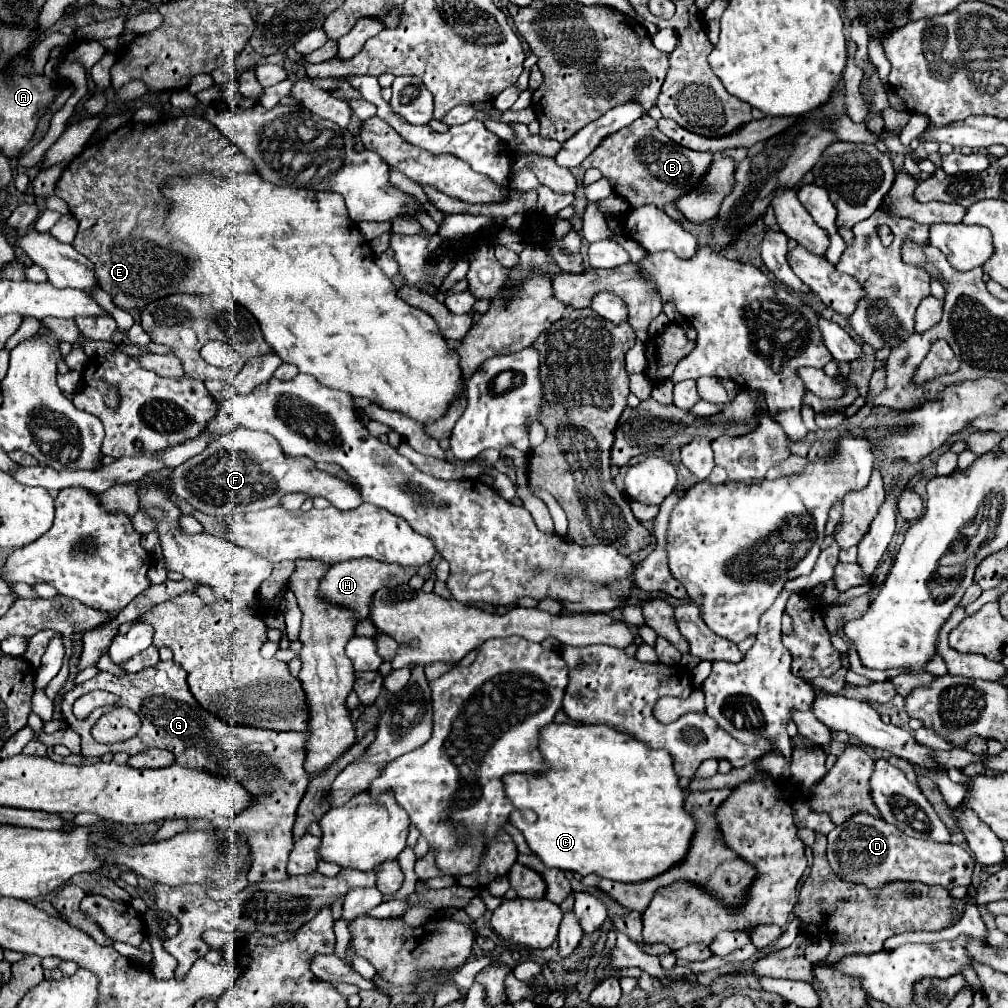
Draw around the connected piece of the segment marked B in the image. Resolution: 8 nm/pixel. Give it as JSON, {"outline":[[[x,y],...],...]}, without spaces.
{"outline":[[[641,115],[629,127],[609,135],[609,139],[605,139],[605,143],[601,143],[601,147],[597,147],[589,159],[585,159],[583,169],[599,169],[603,177],[609,179],[615,195],[627,199],[631,207],[655,205],[665,209],[673,221],[683,221],[681,211],[673,203],[687,191],[701,185],[701,179],[709,171],[713,159],[713,153],[697,153],[673,143],[657,129],[657,121],[653,121],[649,115]]]}

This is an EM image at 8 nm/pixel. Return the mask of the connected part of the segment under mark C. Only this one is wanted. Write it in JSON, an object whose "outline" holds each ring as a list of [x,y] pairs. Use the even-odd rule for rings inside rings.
{"outline":[[[551,723],[541,731],[541,743],[539,743],[539,751],[543,755],[543,759],[547,759],[547,763],[551,765],[543,777],[535,777],[535,775],[507,775],[505,777],[505,793],[511,799],[511,803],[515,805],[515,813],[511,815],[511,823],[525,835],[529,847],[535,851],[535,855],[539,855],[543,859],[543,863],[547,867],[555,867],[555,869],[563,869],[563,871],[575,871],[579,875],[599,875],[603,879],[611,879],[611,881],[621,881],[621,883],[641,883],[647,879],[653,879],[669,869],[673,869],[677,863],[681,863],[685,859],[685,855],[689,853],[689,843],[697,831],[697,823],[693,819],[691,813],[685,811],[685,793],[679,787],[679,777],[673,769],[673,757],[669,751],[665,749],[649,749],[643,741],[635,739],[633,735],[623,735],[617,729],[611,729],[607,725],[557,725]],[[531,809],[537,815],[535,823],[527,823],[527,819],[523,817],[523,811]]]}

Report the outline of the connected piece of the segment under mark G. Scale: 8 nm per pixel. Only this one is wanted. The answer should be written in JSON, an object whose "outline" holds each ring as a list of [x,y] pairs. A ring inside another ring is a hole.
{"outline":[[[159,661],[155,667],[141,669],[137,673],[125,673],[121,677],[99,671],[93,679],[71,689],[63,697],[61,711],[67,725],[81,735],[81,751],[85,757],[103,757],[105,753],[117,753],[117,751],[125,751],[127,755],[137,755],[149,747],[161,747],[161,749],[173,751],[175,761],[183,767],[205,769],[215,775],[227,773],[237,781],[241,781],[247,787],[247,791],[257,795],[257,801],[253,803],[253,807],[249,807],[249,811],[243,811],[243,815],[227,823],[231,831],[243,833],[243,839],[253,853],[253,867],[247,873],[247,879],[249,883],[283,881],[289,877],[287,859],[293,849],[291,827],[295,821],[297,805],[309,783],[309,775],[303,771],[303,761],[305,761],[303,745],[305,745],[307,733],[269,731],[269,729],[255,729],[255,727],[233,729],[199,707],[199,703],[189,693],[185,677],[187,677],[187,671],[175,661]],[[95,689],[109,691],[119,699],[115,705],[99,707],[89,715],[89,719],[79,721],[73,715],[73,703],[81,695]],[[111,707],[133,709],[141,719],[141,729],[135,737],[127,741],[101,745],[91,737],[91,727],[103,713],[111,711]]]}

